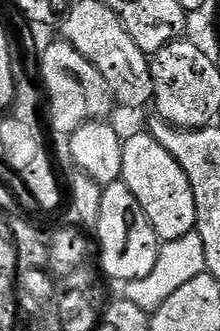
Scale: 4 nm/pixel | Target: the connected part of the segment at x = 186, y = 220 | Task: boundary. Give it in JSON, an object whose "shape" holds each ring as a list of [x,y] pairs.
{"shape":[[[146,130],[135,136],[127,135],[122,149],[124,166],[121,183],[132,190],[136,202],[140,202],[140,210],[148,214],[148,222],[152,222],[152,230],[156,230],[159,241],[184,238],[184,234],[195,231],[198,226],[196,198],[188,182],[188,174],[184,174],[180,162],[176,162],[176,158],[172,158],[172,154],[168,154],[168,150],[164,150],[164,146],[160,146],[160,142],[156,142],[156,138],[152,138]]]}

